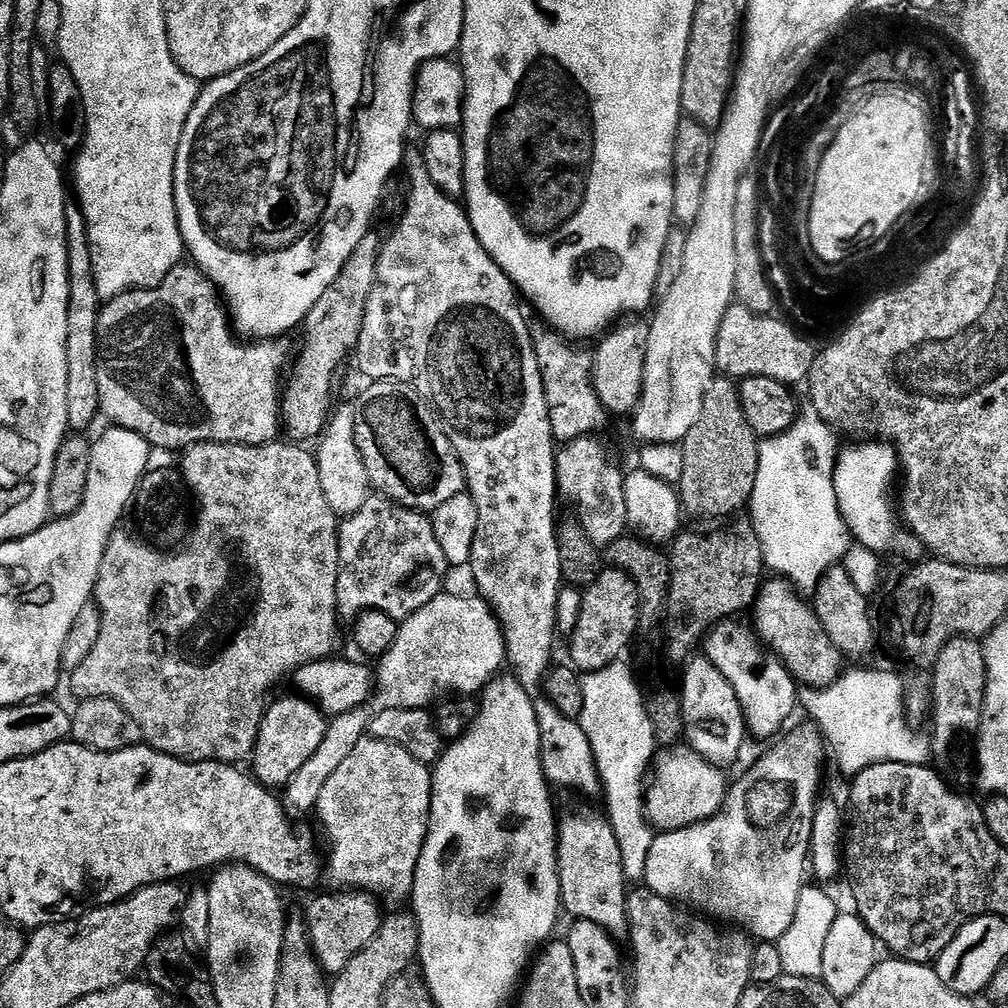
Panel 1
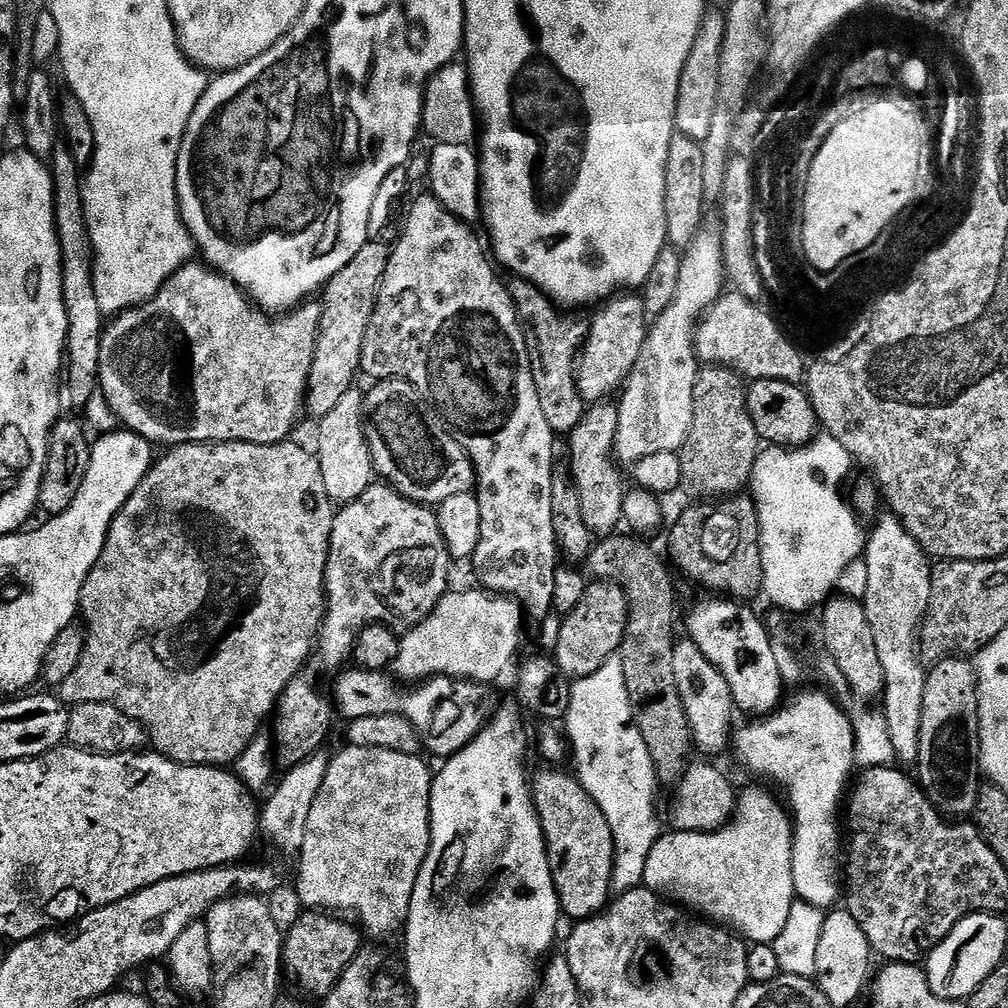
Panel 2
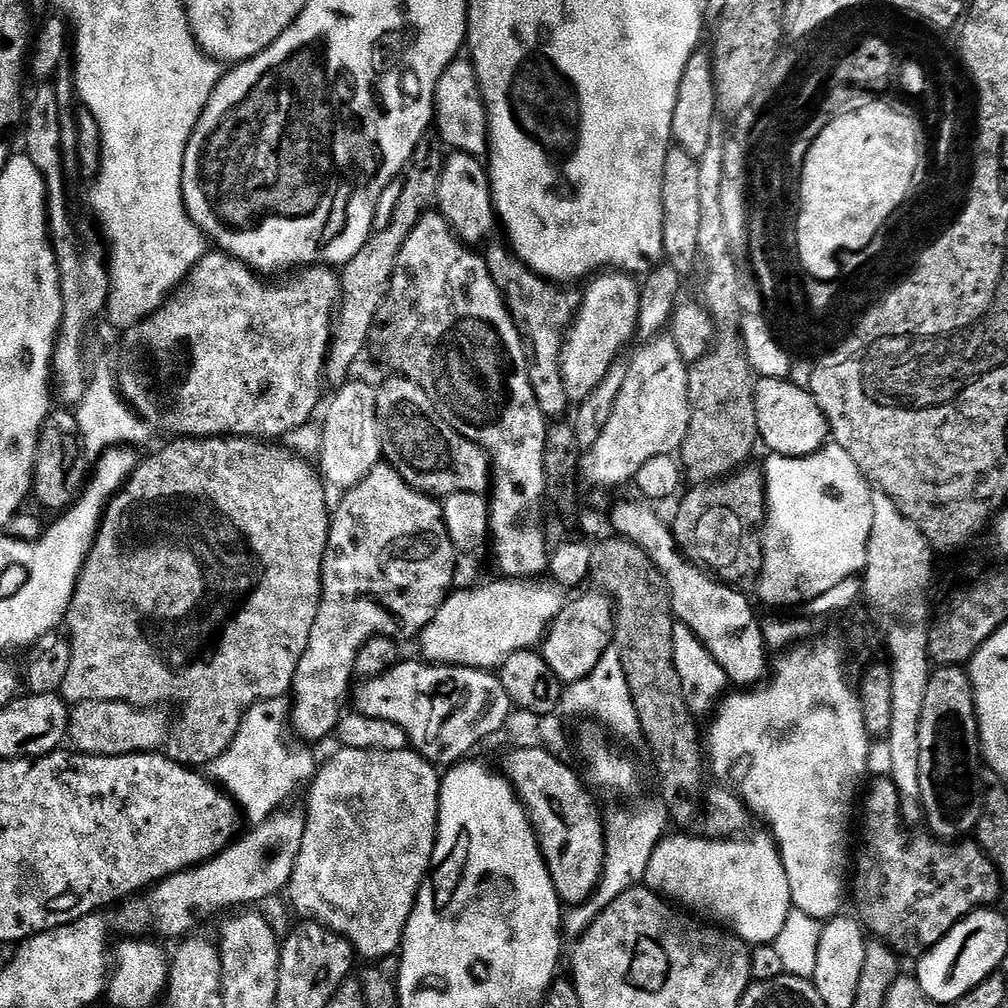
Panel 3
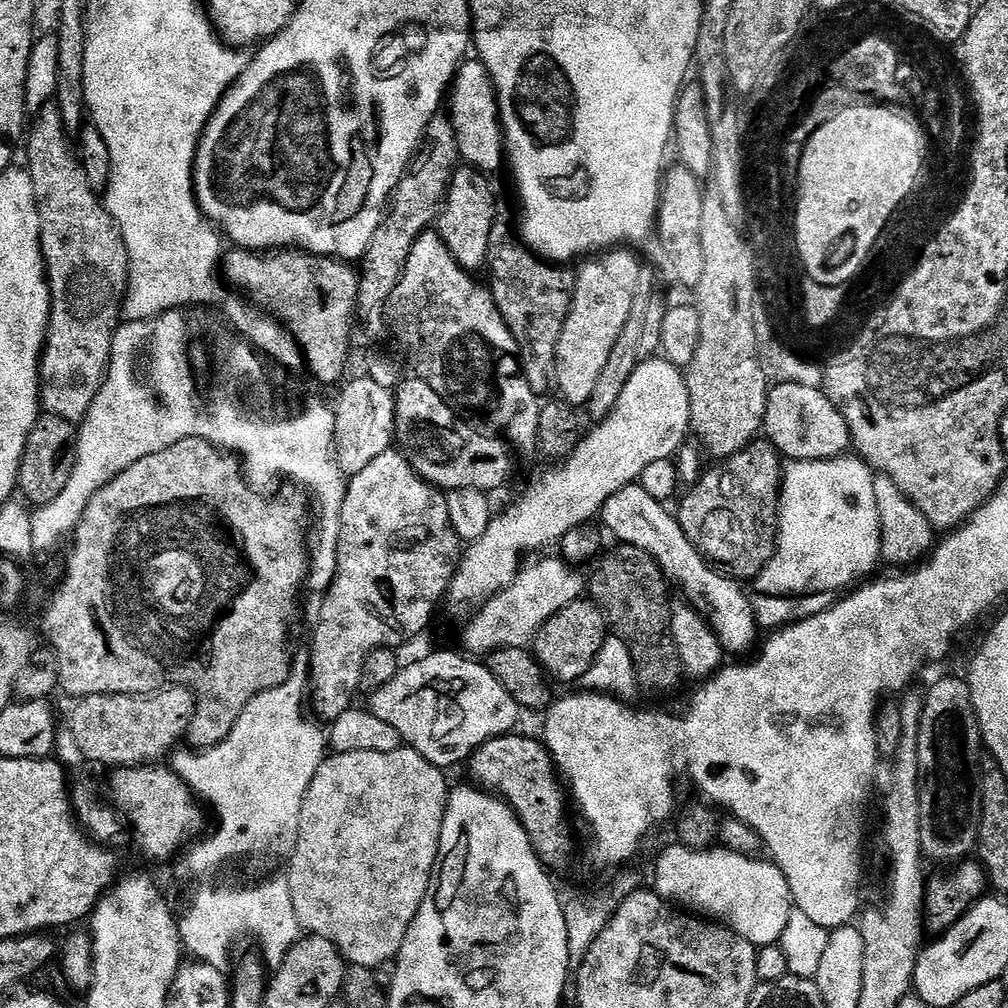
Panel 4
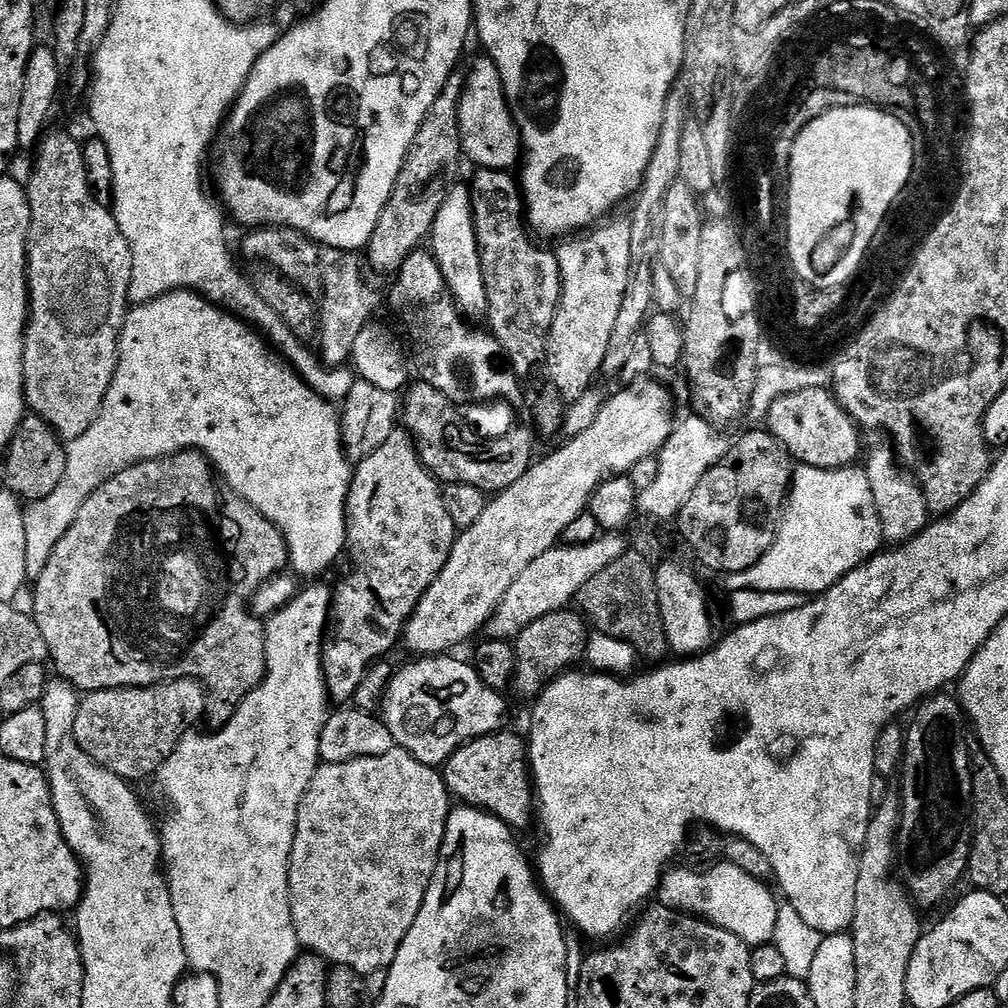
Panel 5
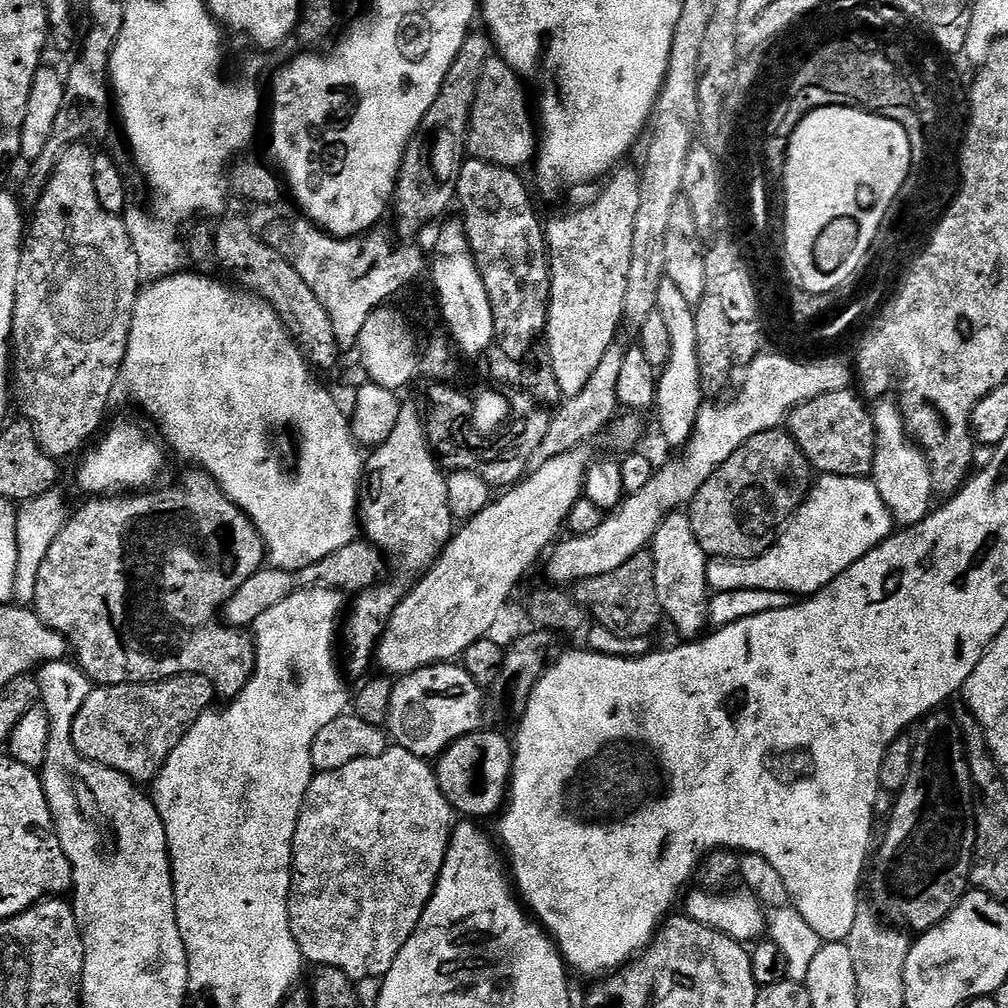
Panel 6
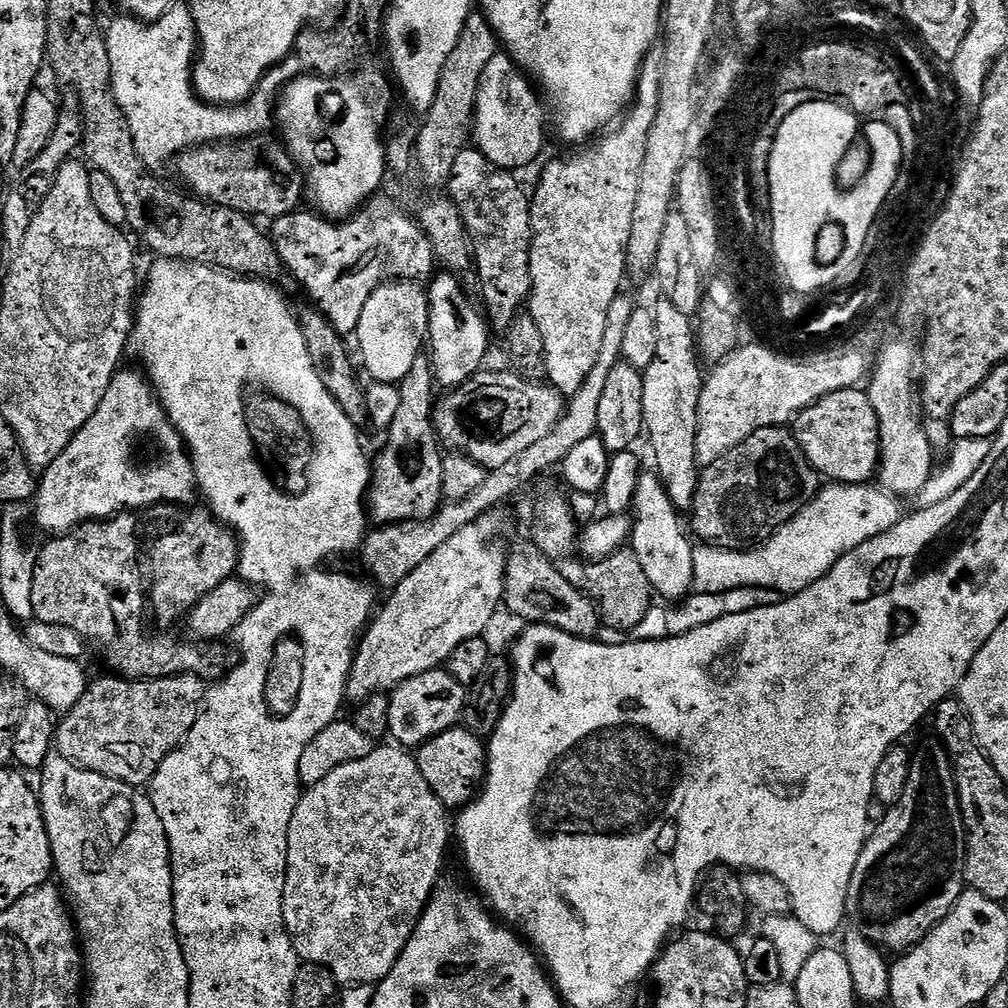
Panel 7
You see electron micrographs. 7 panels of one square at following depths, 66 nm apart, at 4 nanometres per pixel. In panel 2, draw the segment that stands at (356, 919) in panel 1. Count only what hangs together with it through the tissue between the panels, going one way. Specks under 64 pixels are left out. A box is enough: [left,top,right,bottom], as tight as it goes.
[282,910,361,998]

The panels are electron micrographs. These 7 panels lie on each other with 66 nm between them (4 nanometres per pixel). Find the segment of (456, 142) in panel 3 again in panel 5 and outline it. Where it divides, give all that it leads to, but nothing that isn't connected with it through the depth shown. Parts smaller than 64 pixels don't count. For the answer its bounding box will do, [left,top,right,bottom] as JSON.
[458,54,521,172]

